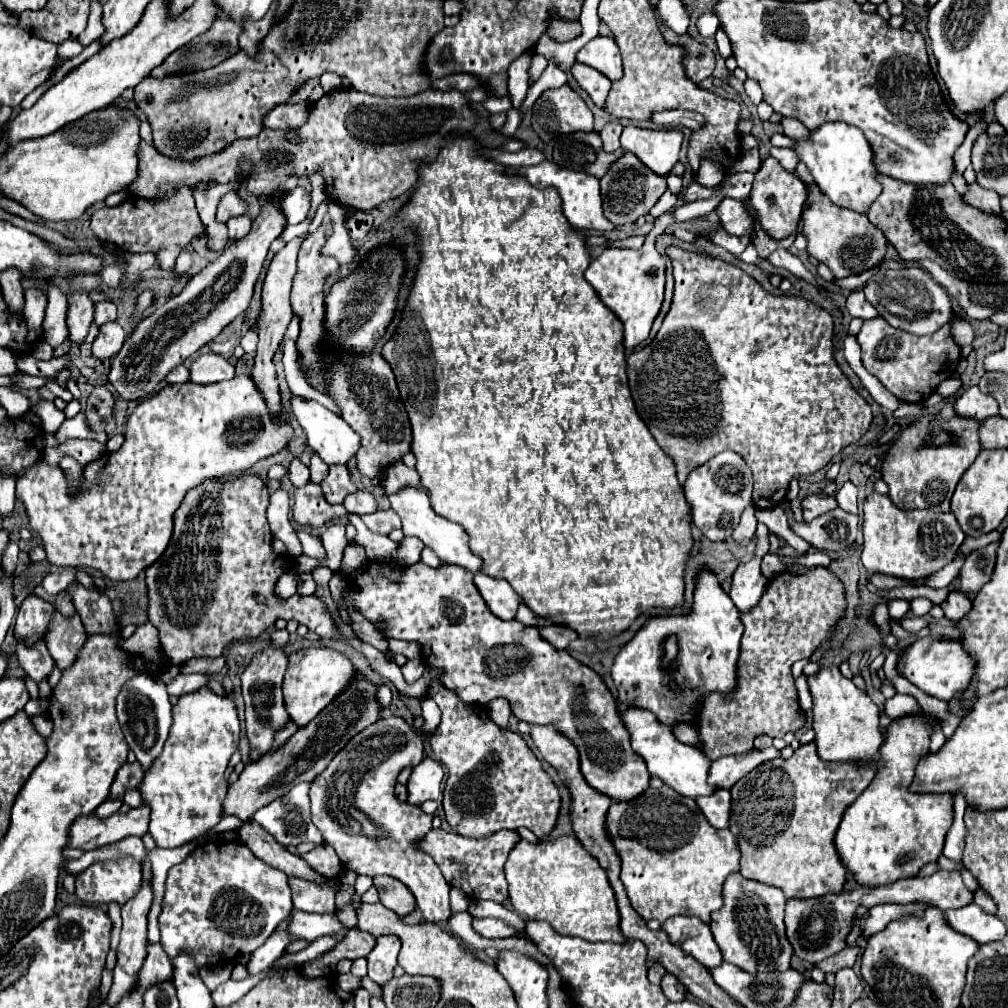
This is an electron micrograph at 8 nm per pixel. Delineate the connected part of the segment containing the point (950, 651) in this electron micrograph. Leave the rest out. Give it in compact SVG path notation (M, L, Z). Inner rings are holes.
M924 637L908 647L898 659L898 673L912 681L916 687L942 701L954 699L954 695L968 691L974 677L974 659L968 655L964 645L956 639L946 637Z

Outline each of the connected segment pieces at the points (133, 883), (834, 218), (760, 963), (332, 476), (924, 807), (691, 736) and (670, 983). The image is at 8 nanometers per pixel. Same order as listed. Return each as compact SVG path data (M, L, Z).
M134 857L116 861L96 861L90 869L76 875L76 895L86 903L118 903L124 905L140 891L142 863Z
M816 185L808 187L804 219L804 237L808 239L808 253L830 267L836 279L862 273L876 267L886 253L886 237L868 221L866 215L830 203Z
M734 873L724 883L724 905L712 915L710 931L720 947L722 959L740 967L742 971L786 971L792 959L792 945L786 939L784 927L786 897L780 889L744 879Z
M332 465L328 477L322 481L322 491L328 503L338 505L348 493L356 491L356 485L350 481L350 473L342 465Z
M922 715L892 721L886 729L884 745L880 747L874 781L842 817L834 845L840 861L858 885L880 887L898 879L916 877L920 867L942 855L944 837L954 819L954 797L908 791L918 759L928 753L932 729L932 723Z
M680 723L678 727L674 727L674 735L678 741L686 743L686 745L700 745L700 737L698 737L698 731L694 727L686 727L686 723Z
M668 973L662 977L660 987L662 987L662 991L664 991L666 999L670 999L670 1001L682 1001L682 999L684 999L684 995L686 995L684 985L682 985L680 981L676 981L676 977L674 977L674 975L668 975Z

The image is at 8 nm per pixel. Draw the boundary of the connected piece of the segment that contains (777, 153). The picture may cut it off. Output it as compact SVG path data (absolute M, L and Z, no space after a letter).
M772 147L770 149L770 155L774 159L778 159L782 163L784 169L788 169L790 173L796 171L796 165L798 165L798 159L796 159L796 153L792 149L780 149L780 147Z

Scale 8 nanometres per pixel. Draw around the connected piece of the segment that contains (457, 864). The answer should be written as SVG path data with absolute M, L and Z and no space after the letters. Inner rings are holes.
M432 829L420 841L420 849L426 851L428 855L432 855L432 859L440 867L444 879L452 887L460 887L472 899L490 899L490 901L502 903L504 899L508 899L508 883L504 877L504 863L508 859L508 853L512 851L512 847L518 841L520 841L520 835L516 831L496 831L484 839L468 839L468 837L460 837L452 831Z

